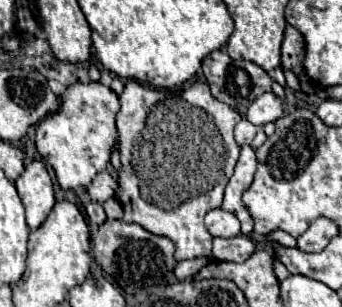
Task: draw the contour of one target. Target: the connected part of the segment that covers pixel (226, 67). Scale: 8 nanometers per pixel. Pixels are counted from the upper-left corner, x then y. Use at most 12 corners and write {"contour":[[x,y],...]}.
{"contour":[[210,52],[202,70],[216,100],[242,110],[270,92],[254,62]]}

